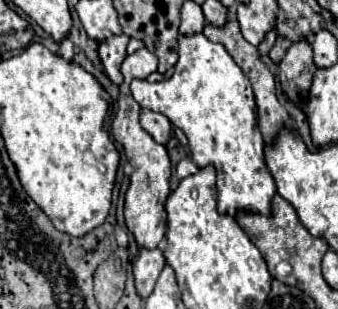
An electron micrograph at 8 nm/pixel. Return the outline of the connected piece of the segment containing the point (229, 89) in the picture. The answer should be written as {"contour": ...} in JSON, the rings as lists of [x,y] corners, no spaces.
{"contour":[[[204,34],[180,36],[178,42],[180,56],[174,74],[160,82],[134,80],[134,100],[144,110],[162,112],[186,134],[192,160],[200,168],[208,164],[216,168],[220,212],[230,216],[238,210],[268,214],[276,184],[264,164],[264,138],[256,122],[256,102],[250,80],[228,50],[218,42],[210,42]]]}

